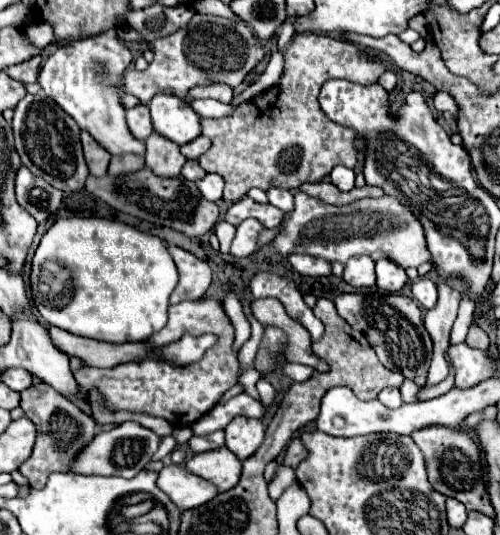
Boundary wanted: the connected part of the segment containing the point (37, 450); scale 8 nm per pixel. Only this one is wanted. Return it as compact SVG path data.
M44 382L34 384L22 392L22 410L36 426L36 444L32 456L18 468L18 472L28 478L30 488L42 490L52 472L72 472L70 466L74 458L98 434L98 424L92 416L84 414L74 402L60 396L50 384Z

